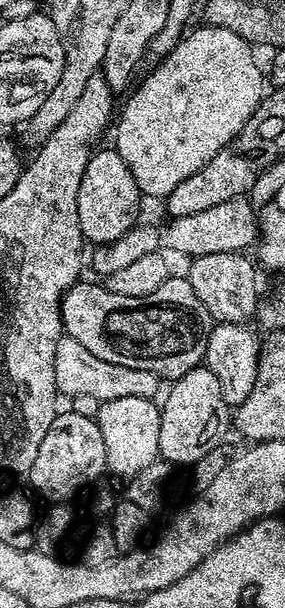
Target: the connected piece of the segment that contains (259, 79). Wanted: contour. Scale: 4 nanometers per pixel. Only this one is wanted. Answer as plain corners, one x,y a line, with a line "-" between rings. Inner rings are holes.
207,23
201,26
201,29
193,28
181,39
168,52
167,57
157,64
160,66
140,86
137,84
127,94
128,102
121,113
119,110
118,120
114,125
115,151
122,155
122,159
126,159
126,167
130,167
130,175
134,175
145,198
168,198
170,191
174,191
174,187
178,187
182,179
190,179
194,171
210,163
210,159
214,159
214,155
218,155
218,151
229,145
238,131
242,131
266,93
266,77
262,72
262,65
260,69
252,54
253,46
234,35
234,31
226,31
226,27
214,27

